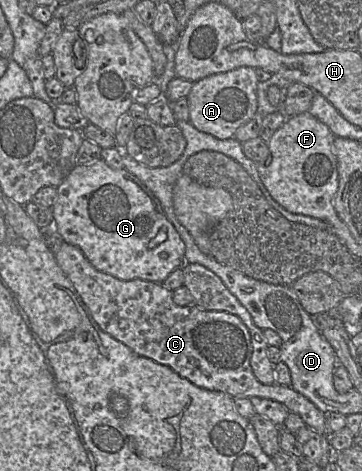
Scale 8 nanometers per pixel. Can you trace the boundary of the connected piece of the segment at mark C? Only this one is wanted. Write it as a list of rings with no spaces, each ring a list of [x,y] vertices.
[[[55,233],[53,254],[100,329],[129,347],[137,355],[168,366],[181,377],[203,389],[224,392],[238,398],[260,397],[278,401],[289,412],[298,414],[305,425],[321,435],[328,436],[326,415],[309,399],[291,386],[277,383],[264,385],[257,380],[250,365],[253,350],[250,332],[238,316],[221,311],[206,311],[195,305],[181,307],[174,303],[172,291],[164,288],[161,283],[140,279],[120,280],[101,272],[94,268],[79,248],[60,240]]]

